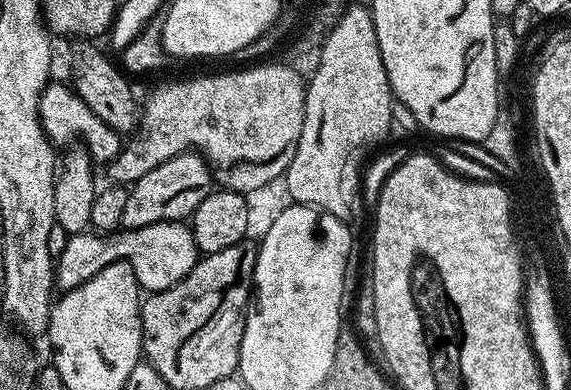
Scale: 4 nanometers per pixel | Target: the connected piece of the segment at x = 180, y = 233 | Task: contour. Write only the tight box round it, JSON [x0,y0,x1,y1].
[54,220,201,293]

